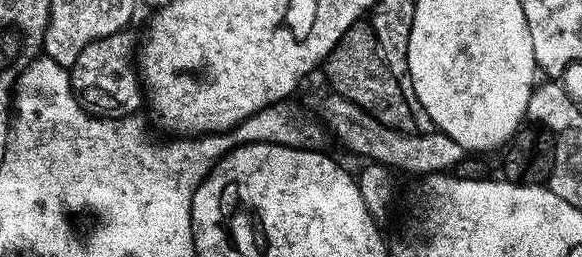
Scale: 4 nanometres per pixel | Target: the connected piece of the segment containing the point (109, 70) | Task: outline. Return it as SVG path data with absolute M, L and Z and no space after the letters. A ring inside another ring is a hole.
M119 29L106 37L97 38L90 44L84 46L79 59L72 62L70 68L71 84L74 92L81 90L93 91L110 97L113 104L123 115L136 114L145 101L145 93L142 82L136 69L139 39L129 32L129 29Z

